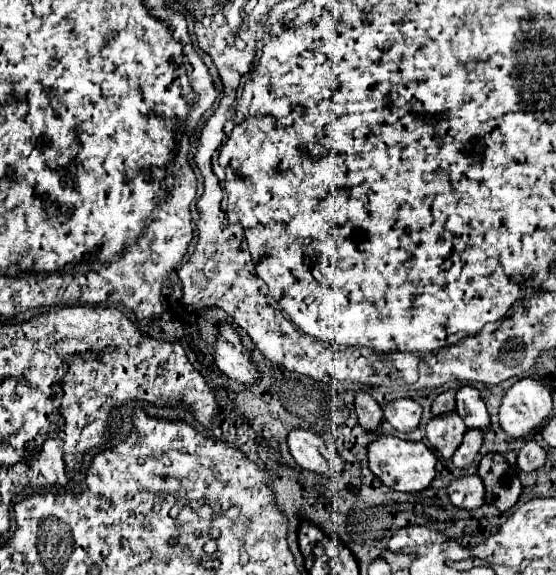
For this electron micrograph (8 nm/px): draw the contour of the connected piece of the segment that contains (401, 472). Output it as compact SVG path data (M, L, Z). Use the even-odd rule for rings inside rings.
M379 436L369 446L369 468L371 472L389 488L399 492L417 494L431 486L435 478L435 464L437 458L433 450L429 450L423 442L407 442L395 436Z

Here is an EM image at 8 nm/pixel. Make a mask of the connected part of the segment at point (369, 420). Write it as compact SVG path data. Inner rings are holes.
M359 392L355 396L355 412L359 416L359 424L365 428L365 430L379 430L381 422L383 422L383 410L381 406L373 400L373 396L365 394L365 392Z

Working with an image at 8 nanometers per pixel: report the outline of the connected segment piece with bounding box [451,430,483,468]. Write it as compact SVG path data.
M467 430L465 432L465 438L461 442L461 446L455 450L451 462L457 466L457 468L467 468L471 466L471 462L475 460L479 448L483 444L483 434L475 434L475 430Z

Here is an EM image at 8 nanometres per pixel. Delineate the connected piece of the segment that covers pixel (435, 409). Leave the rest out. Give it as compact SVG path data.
M447 390L437 396L435 404L431 406L431 412L433 412L433 416L443 416L447 412L453 412L455 406L457 406L455 404L455 390Z

